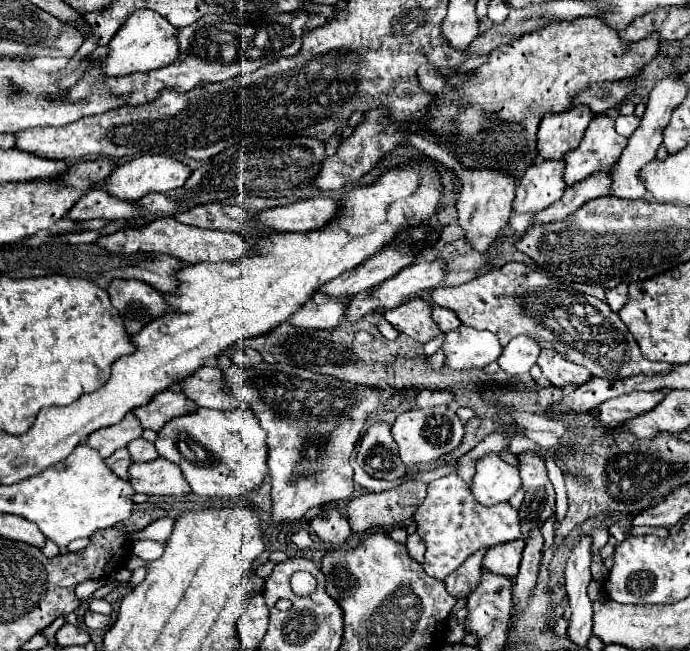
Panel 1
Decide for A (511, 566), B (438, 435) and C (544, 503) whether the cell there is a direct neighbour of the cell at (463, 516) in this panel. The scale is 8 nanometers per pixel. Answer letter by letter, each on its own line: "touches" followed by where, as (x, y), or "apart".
A: touches (504, 543)
B: apart
C: touches (519, 523)

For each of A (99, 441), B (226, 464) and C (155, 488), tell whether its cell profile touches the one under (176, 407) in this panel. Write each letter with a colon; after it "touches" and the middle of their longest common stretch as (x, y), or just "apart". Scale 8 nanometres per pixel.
A: touches (138, 418)
B: touches (177, 416)
C: apart

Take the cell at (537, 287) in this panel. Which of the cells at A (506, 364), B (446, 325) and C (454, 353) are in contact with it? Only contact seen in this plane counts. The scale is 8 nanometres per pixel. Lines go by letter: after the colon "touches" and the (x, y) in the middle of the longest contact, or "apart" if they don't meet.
A: touches (528, 338)
B: touches (450, 310)
C: touches (486, 330)

